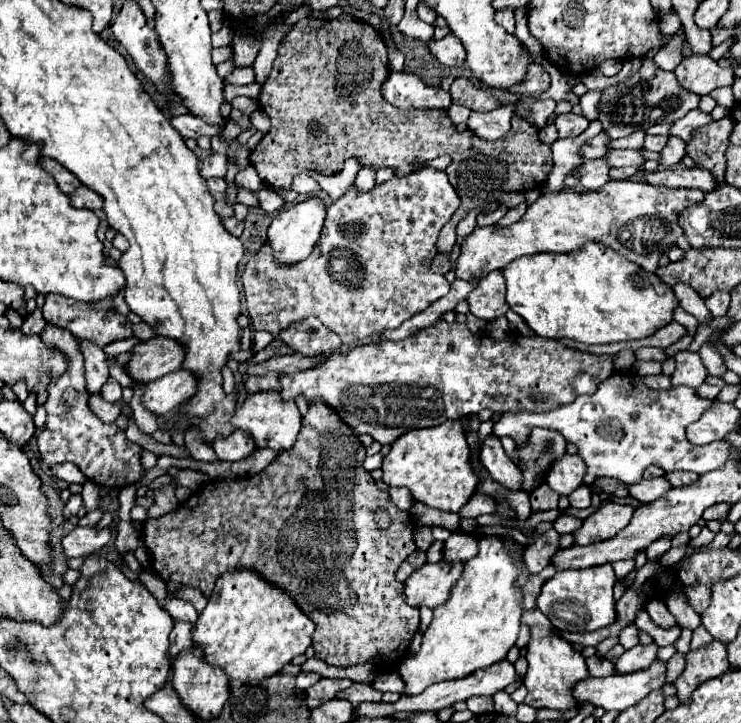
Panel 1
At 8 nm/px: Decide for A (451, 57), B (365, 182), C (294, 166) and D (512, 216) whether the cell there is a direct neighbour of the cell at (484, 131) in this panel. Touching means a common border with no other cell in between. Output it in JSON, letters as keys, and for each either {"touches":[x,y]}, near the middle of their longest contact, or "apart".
{"A":"apart","B":"apart","C":{"touches":[495,139]},"D":"apart"}

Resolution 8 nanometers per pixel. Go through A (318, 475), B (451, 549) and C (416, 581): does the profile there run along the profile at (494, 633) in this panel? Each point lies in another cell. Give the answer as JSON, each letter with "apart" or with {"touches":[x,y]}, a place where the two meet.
{"A":{"touches":[400,662]},"B":{"touches":[477,551]},"C":{"touches":[452,588]}}

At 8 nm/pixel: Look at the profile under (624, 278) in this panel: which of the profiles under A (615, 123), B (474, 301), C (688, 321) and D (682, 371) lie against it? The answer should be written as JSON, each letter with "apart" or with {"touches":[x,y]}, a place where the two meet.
{"A":"apart","B":{"touches":[506,289]},"C":{"touches":[673,311]},"D":"apart"}

